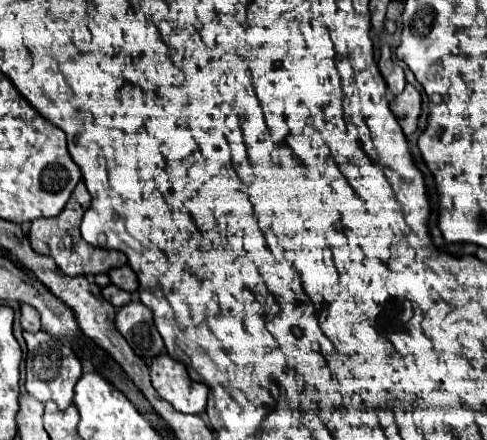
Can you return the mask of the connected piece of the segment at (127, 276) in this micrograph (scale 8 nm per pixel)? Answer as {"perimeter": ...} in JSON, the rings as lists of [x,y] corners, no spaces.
{"perimeter":[[[119,266],[119,268],[109,270],[109,278],[111,278],[111,284],[115,284],[117,288],[127,290],[127,292],[135,292],[139,288],[137,274],[133,272],[131,266]]]}

